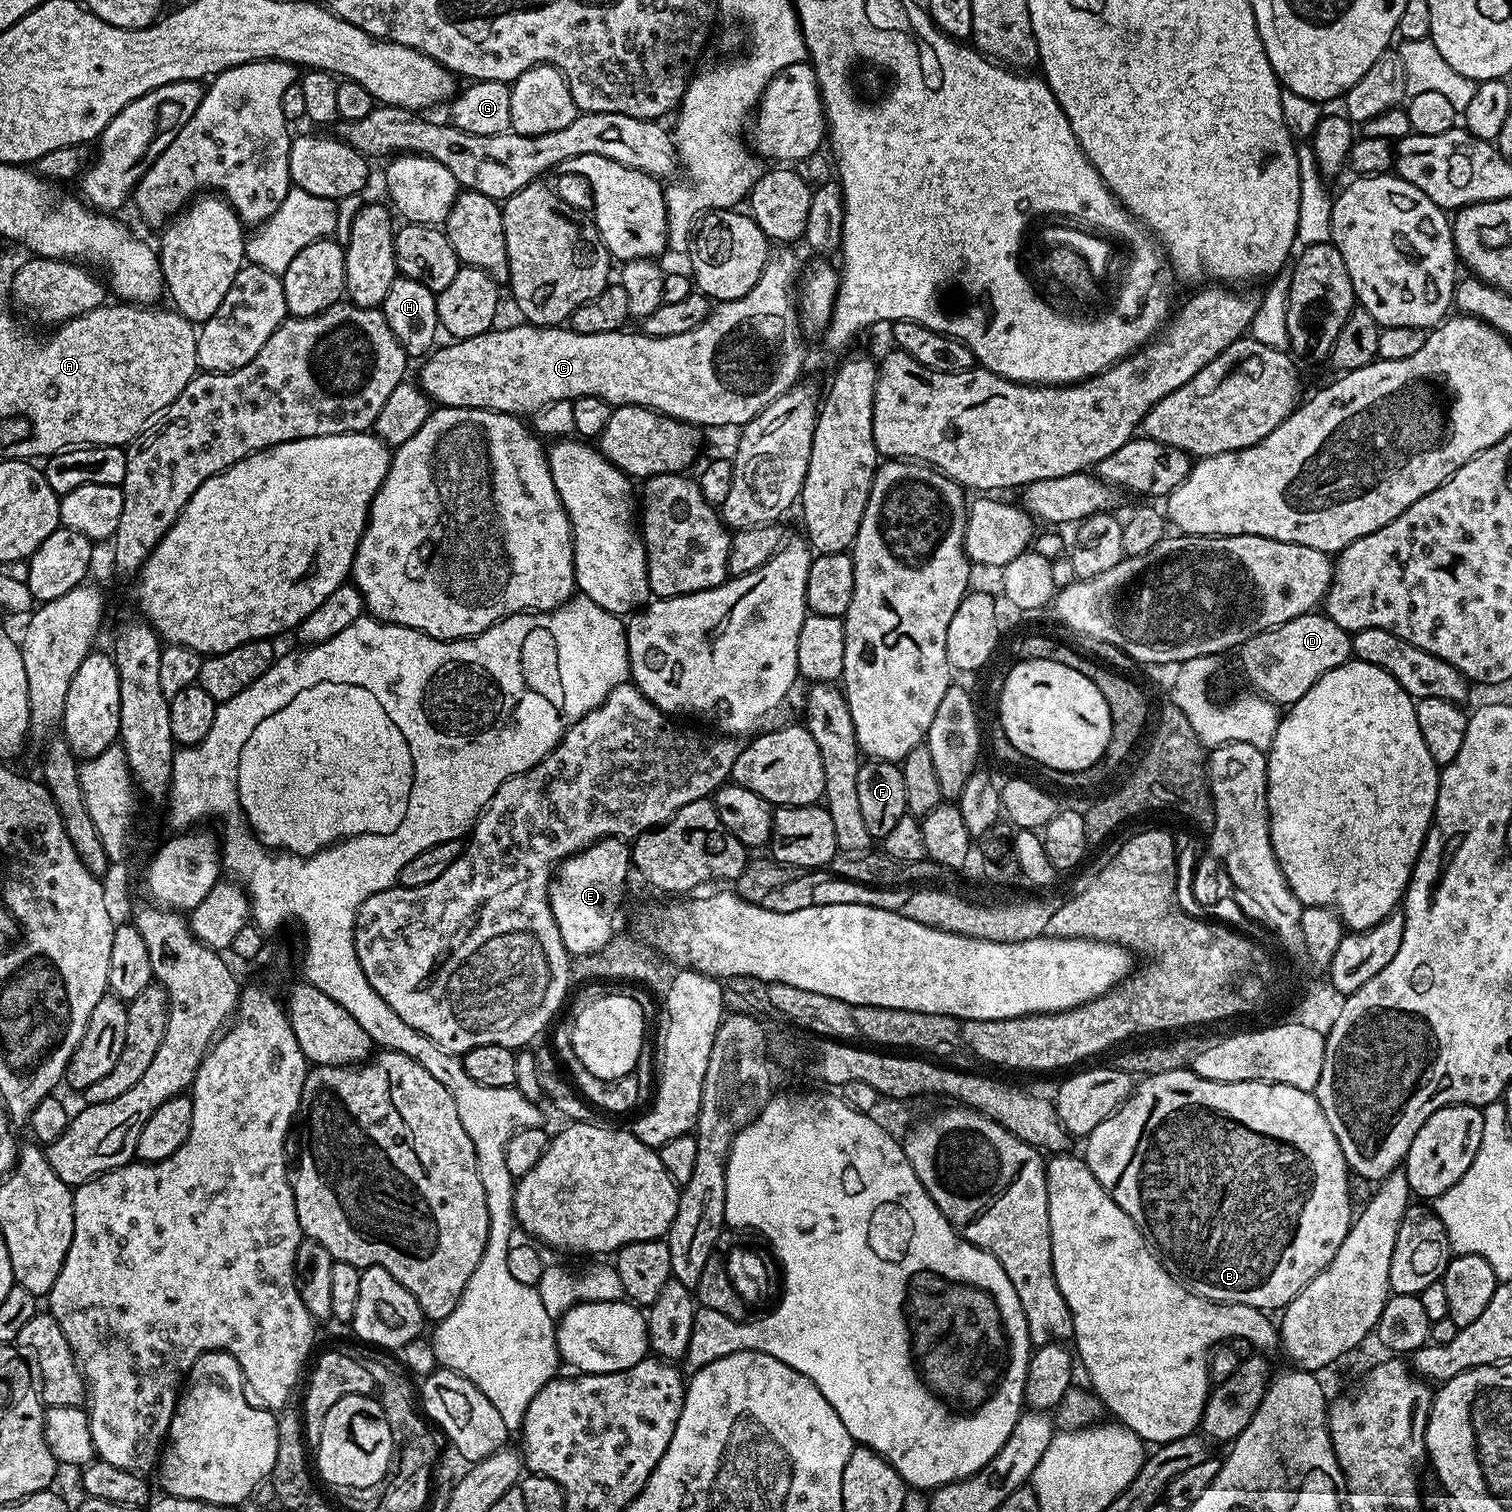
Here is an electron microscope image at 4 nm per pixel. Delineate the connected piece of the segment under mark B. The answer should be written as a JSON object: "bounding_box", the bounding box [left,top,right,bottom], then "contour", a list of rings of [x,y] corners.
{"bounding_box":[1082,1068,1354,1309],"contour":[[[1188,1068],[1146,1076],[1133,1087],[1132,1095],[1119,1110],[1094,1126],[1085,1144],[1088,1145],[1082,1151],[1084,1163],[1112,1195],[1113,1202],[1140,1227],[1141,1234],[1164,1269],[1186,1291],[1216,1304],[1283,1309],[1332,1261],[1334,1254],[1338,1254],[1338,1246],[1342,1246],[1342,1238],[1346,1238],[1354,1219],[1354,1205],[1347,1190],[1350,1169],[1342,1154],[1342,1146],[1338,1146],[1338,1138],[1334,1138],[1334,1130],[1330,1130],[1330,1122],[1326,1122],[1326,1114],[1322,1114],[1322,1106],[1315,1095],[1289,1084],[1267,1084],[1265,1080],[1214,1082],[1203,1080],[1196,1071]]]}

